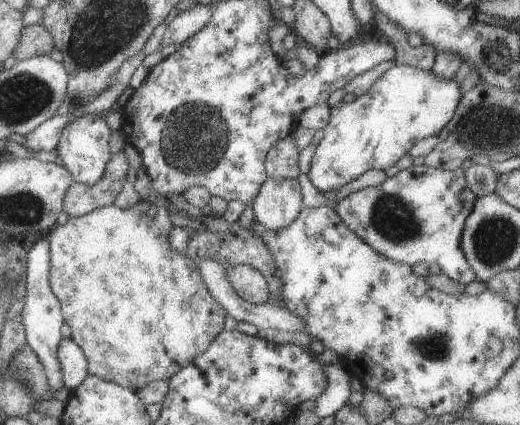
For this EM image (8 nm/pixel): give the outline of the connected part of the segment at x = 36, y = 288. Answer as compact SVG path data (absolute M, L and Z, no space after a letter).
M47 238L36 241L28 250L28 268L26 268L26 278L24 278L24 288L26 293L23 298L23 306L21 310L21 321L24 326L24 340L38 356L42 368L44 368L44 376L48 382L48 388L52 392L63 388L62 372L56 360L56 346L62 339L61 326L64 324L60 304L49 285L49 268L50 254L49 242Z

